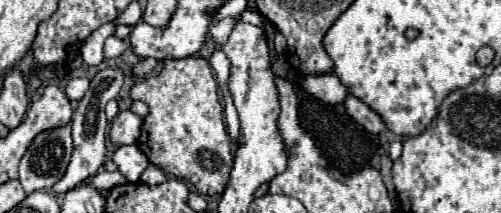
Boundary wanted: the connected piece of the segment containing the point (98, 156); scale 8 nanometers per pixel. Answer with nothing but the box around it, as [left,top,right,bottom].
[53,67,127,193]

